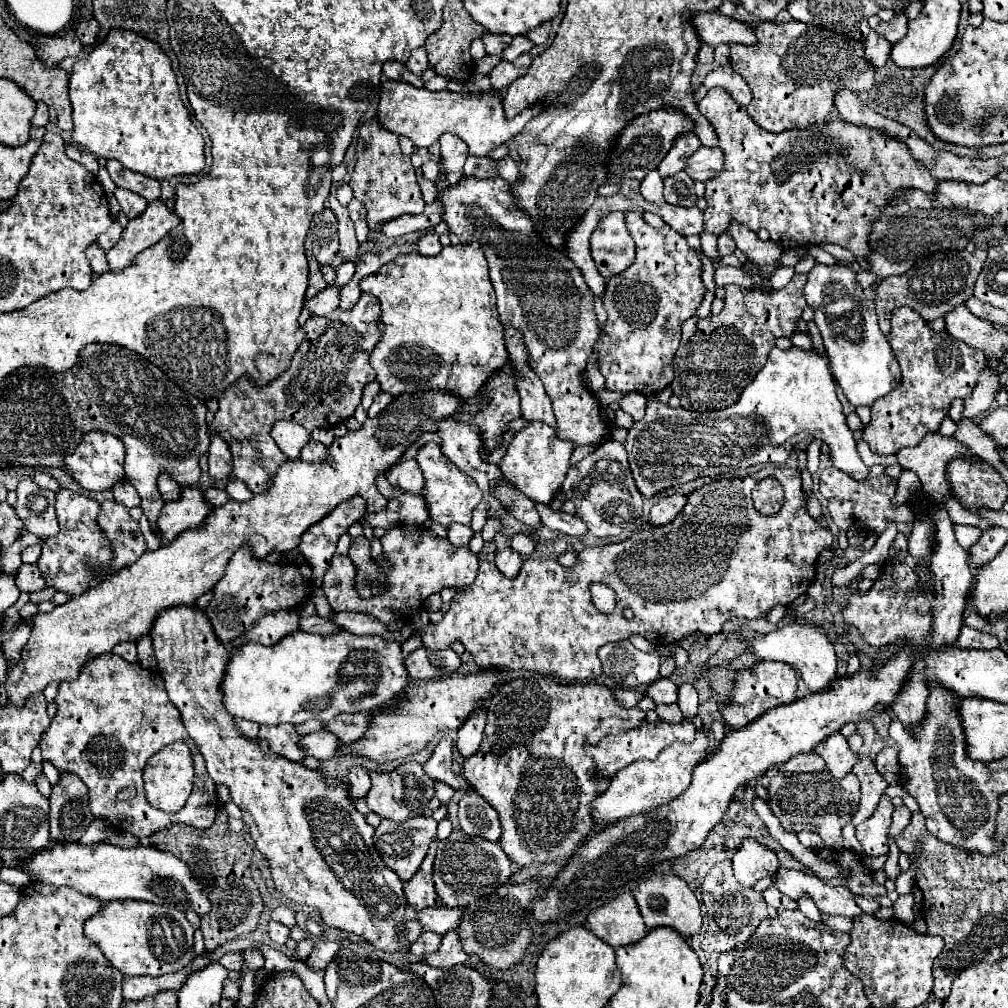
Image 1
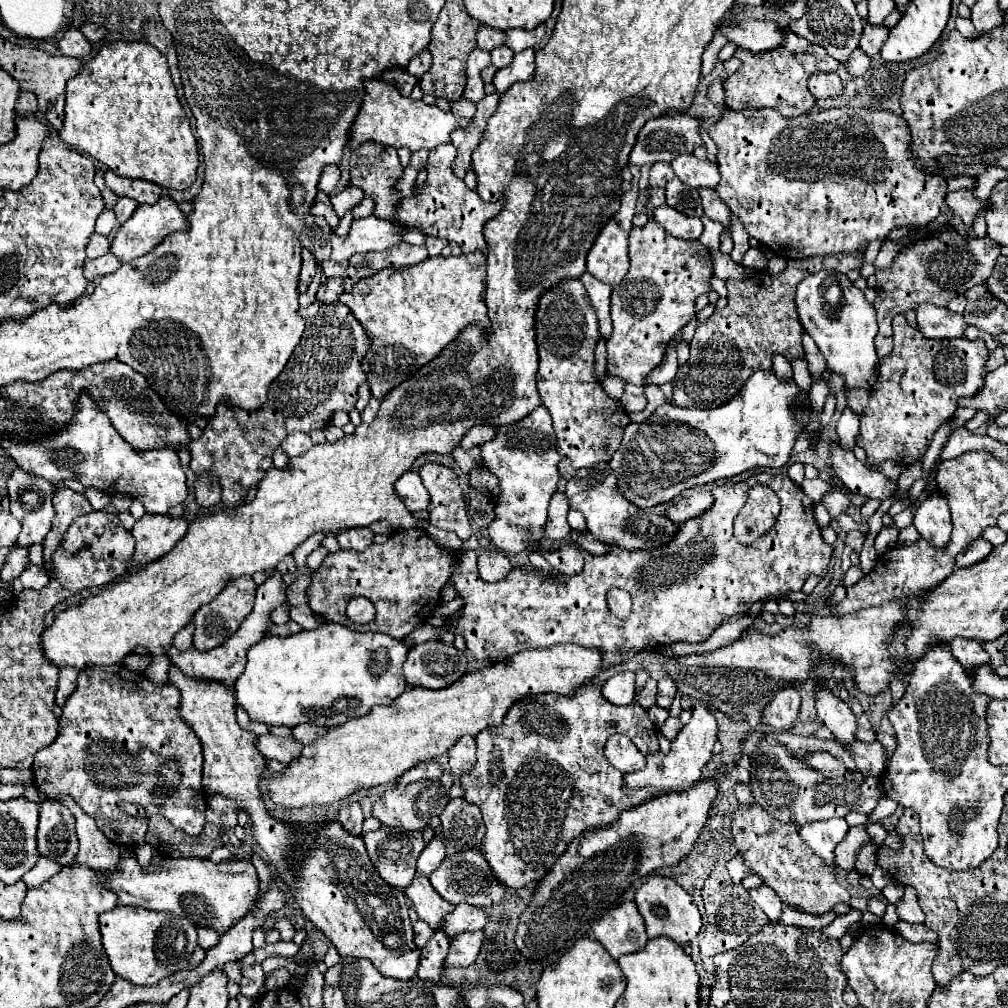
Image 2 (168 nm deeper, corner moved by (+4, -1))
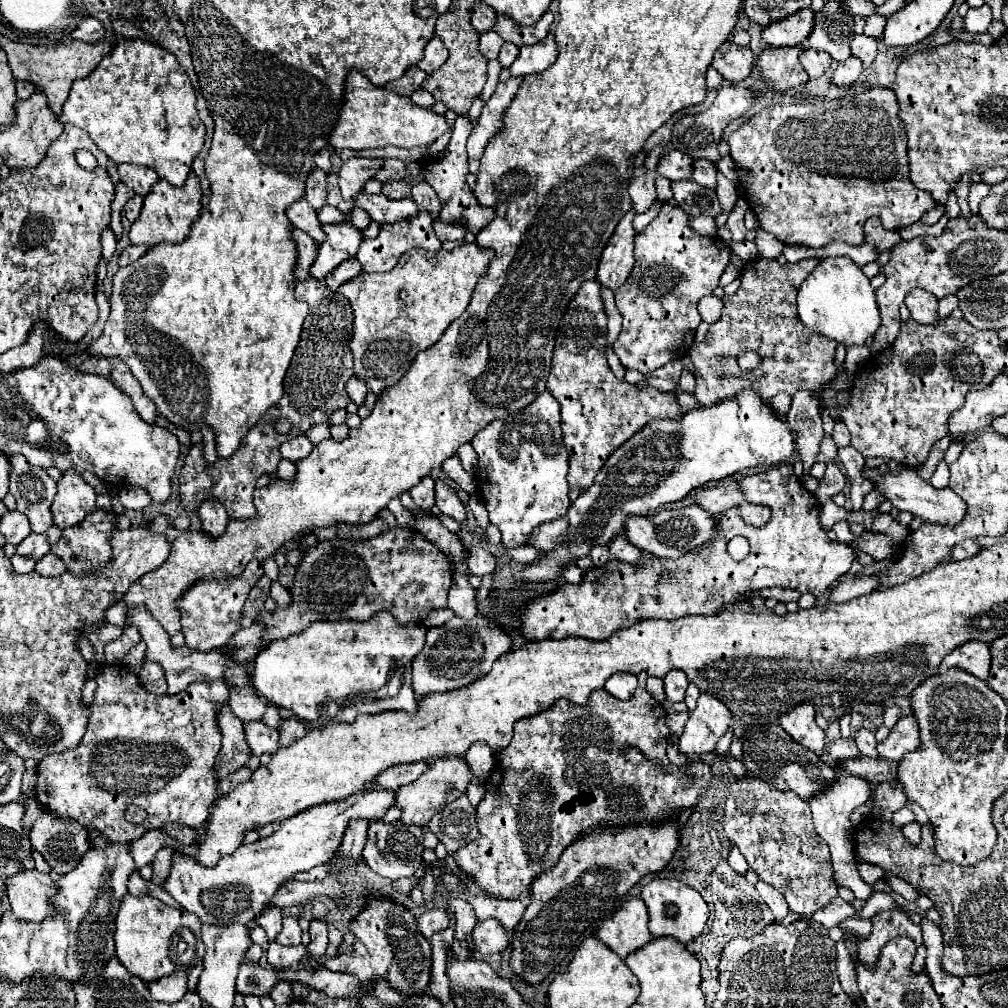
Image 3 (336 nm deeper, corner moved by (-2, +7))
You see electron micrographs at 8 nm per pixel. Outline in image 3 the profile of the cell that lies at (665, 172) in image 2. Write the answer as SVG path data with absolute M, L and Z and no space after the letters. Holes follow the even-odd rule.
M649 170L643 176L631 180L629 194L631 194L631 200L633 200L635 212L645 212L655 202L655 198L657 198L655 178L657 178L657 172Z

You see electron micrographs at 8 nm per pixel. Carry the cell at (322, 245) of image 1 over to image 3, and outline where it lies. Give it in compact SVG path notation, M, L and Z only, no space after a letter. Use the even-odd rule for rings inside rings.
M297 200L293 206L287 208L287 218L291 220L291 224L303 232L307 232L317 244L325 242L325 232L323 232L323 224L317 218L317 212L309 206L309 202Z

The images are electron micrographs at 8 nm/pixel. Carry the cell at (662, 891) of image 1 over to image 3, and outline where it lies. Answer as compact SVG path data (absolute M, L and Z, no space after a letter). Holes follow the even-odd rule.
M655 878L649 884L641 888L641 898L649 908L649 932L657 938L671 936L683 944L693 940L701 934L705 928L705 922L709 918L707 902L701 898L697 890L687 886L681 880L669 880L669 878Z

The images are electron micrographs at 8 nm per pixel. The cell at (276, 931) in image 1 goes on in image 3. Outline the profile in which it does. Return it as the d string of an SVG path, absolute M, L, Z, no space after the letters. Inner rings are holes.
M279 908L263 910L261 916L257 918L257 924L265 928L269 942L273 942L277 938L277 934L281 932L281 910Z

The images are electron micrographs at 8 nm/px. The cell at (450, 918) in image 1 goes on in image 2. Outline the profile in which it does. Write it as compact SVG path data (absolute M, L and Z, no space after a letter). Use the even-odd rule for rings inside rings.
M459 904L455 910L445 918L445 932L449 936L455 936L459 932L471 932L471 930L483 930L487 924L487 914L483 908L471 906L471 904Z

